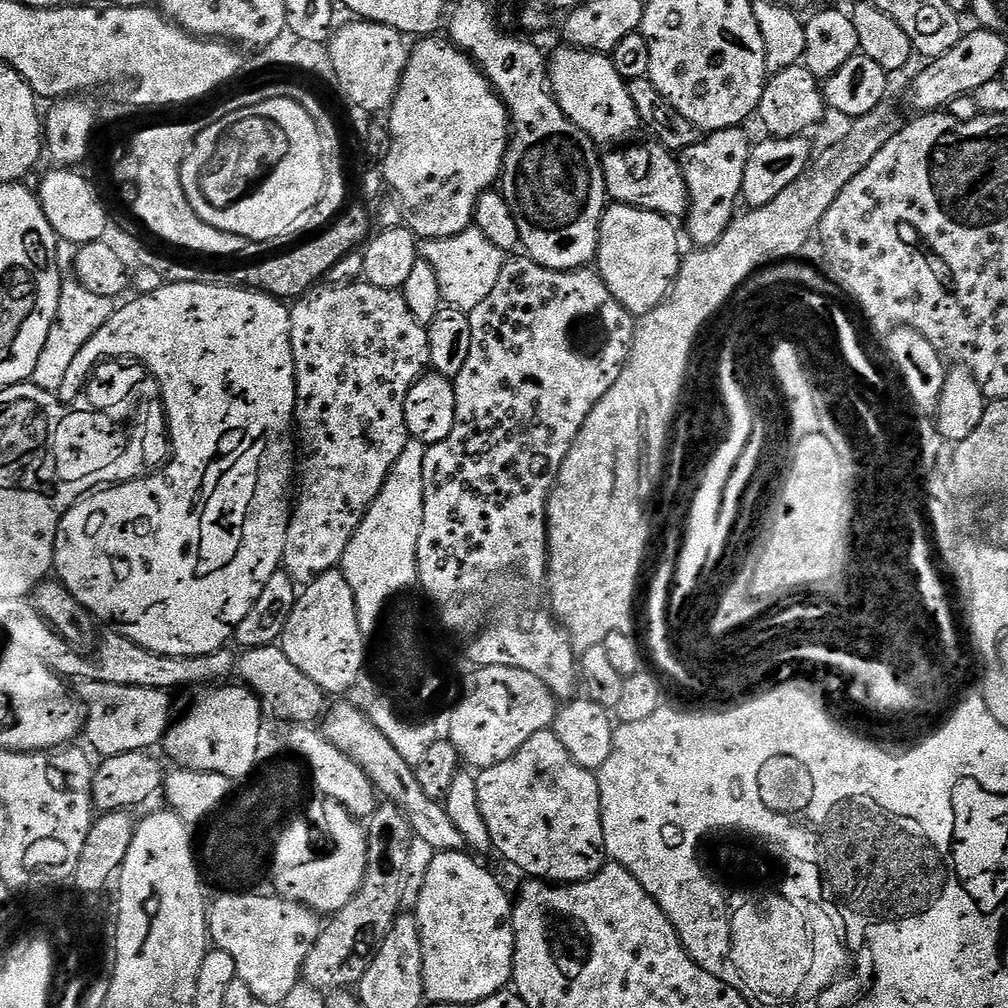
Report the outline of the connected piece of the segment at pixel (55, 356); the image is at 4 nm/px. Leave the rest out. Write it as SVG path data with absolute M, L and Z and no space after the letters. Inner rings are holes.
M64 278L60 282L58 298L58 314L52 324L50 334L46 338L46 346L42 346L42 355L38 357L38 366L34 366L31 383L37 384L42 390L59 394L62 382L70 371L70 366L78 358L78 352L106 326L114 311L113 297L94 294L94 290L86 290L82 282L75 278Z

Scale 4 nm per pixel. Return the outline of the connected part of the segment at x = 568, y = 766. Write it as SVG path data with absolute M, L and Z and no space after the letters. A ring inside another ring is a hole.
M545 730L534 734L530 742L522 745L506 762L498 762L494 766L483 769L476 776L478 782L478 806L482 806L482 814L486 818L486 826L490 826L492 835L492 847L498 853L501 852L510 863L516 868L525 872L525 877L551 882L553 884L577 884L588 880L594 874L598 874L606 863L604 850L604 835L602 834L602 810L600 809L600 791L596 781L597 773L590 769L584 769L571 756L570 751L562 744L556 733L552 730Z

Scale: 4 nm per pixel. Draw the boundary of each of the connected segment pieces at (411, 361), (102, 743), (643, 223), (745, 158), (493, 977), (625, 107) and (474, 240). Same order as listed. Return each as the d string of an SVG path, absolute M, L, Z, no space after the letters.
M367 282L360 284L340 284L337 288L317 287L315 290L305 292L291 305L290 308L290 338L292 339L292 353L294 354L294 370L296 371L296 414L295 427L298 429L298 440L302 445L302 471L298 476L298 492L300 488L300 501L295 501L292 510L292 521L288 523L288 537L284 547L283 571L287 572L297 585L307 586L313 584L322 574L333 571L343 561L346 548L359 530L360 523L364 521L365 514L378 498L388 476L392 473L400 455L410 439L406 426L406 394L421 376L429 371L432 358L428 329L418 318L414 318L410 306L406 306L403 291L395 288L379 288Z
M88 682L83 688L82 700L90 709L86 716L86 737L92 743L91 751L97 752L97 757L152 750L167 736L174 720L173 697L169 693L138 686L114 686L110 682Z
M612 202L604 210L595 263L613 300L617 300L633 317L645 316L664 303L676 281L682 251L672 224L675 223L659 212L647 212L625 204Z
M743 127L727 128L721 132L707 133L697 139L694 146L679 153L680 170L688 187L688 236L693 245L708 248L716 244L731 226L737 215L736 200L742 196L742 178L750 162L754 140L744 133Z
M467 851L438 852L426 873L421 896L414 911L420 925L424 951L424 995L436 1004L467 1006L490 994L503 992L512 979L514 962L514 930L512 929L513 901L504 888Z
M561 47L556 53L551 53L548 79L552 95L556 97L566 118L570 118L570 122L574 122L574 126L578 126L578 130L585 132L597 145L616 146L627 141L627 136L642 124L634 98L630 96L628 81L620 77L618 70L614 70L607 55L582 48Z
M470 227L462 234L442 238L441 240L424 240L418 248L419 259L430 262L438 274L438 284L442 290L444 304L449 308L460 308L469 313L478 302L489 297L490 290L498 282L506 263L506 254L478 227Z

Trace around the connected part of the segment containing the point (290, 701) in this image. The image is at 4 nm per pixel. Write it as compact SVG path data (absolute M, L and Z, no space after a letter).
M279 645L247 649L239 659L238 674L261 701L261 705L268 711L274 710L278 718L292 718L297 725L315 725L325 715L326 706L320 699L325 699L326 693L306 674L290 662L290 658Z

